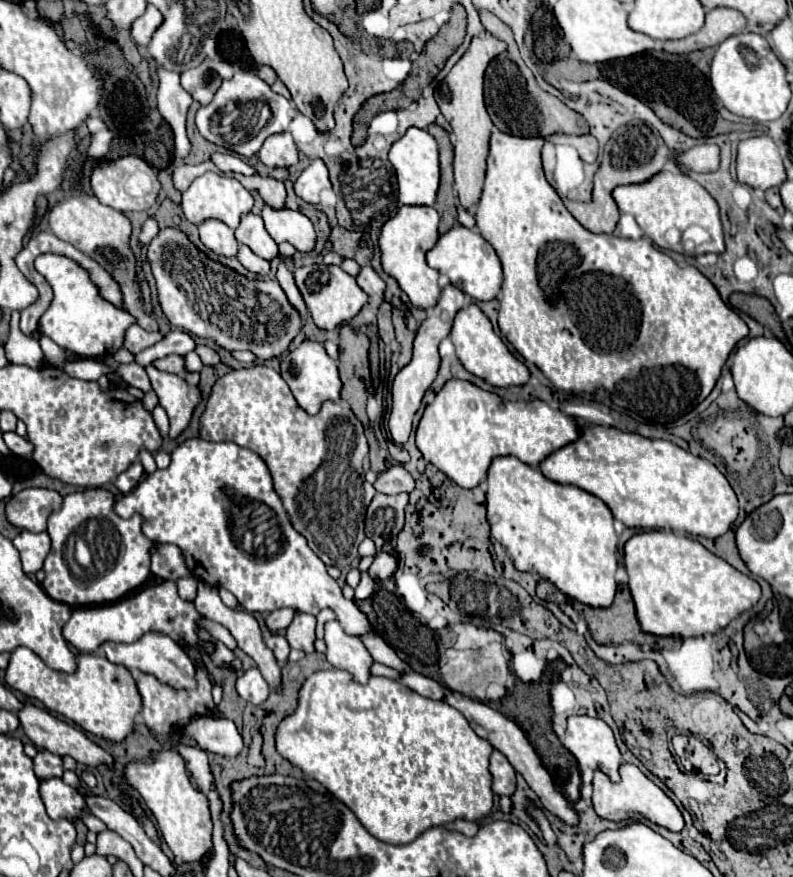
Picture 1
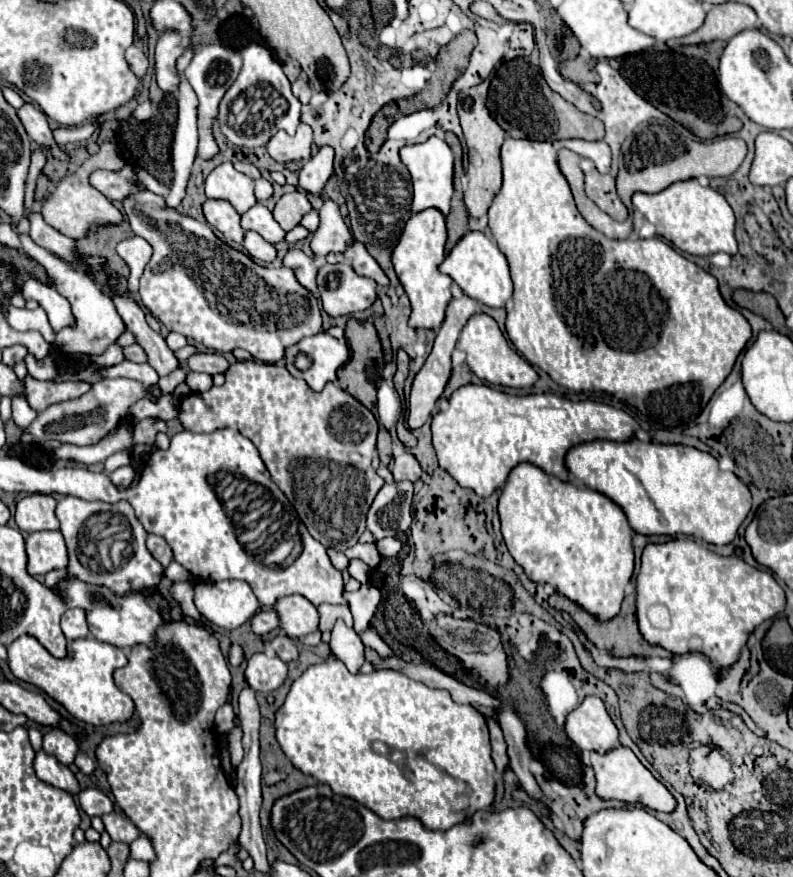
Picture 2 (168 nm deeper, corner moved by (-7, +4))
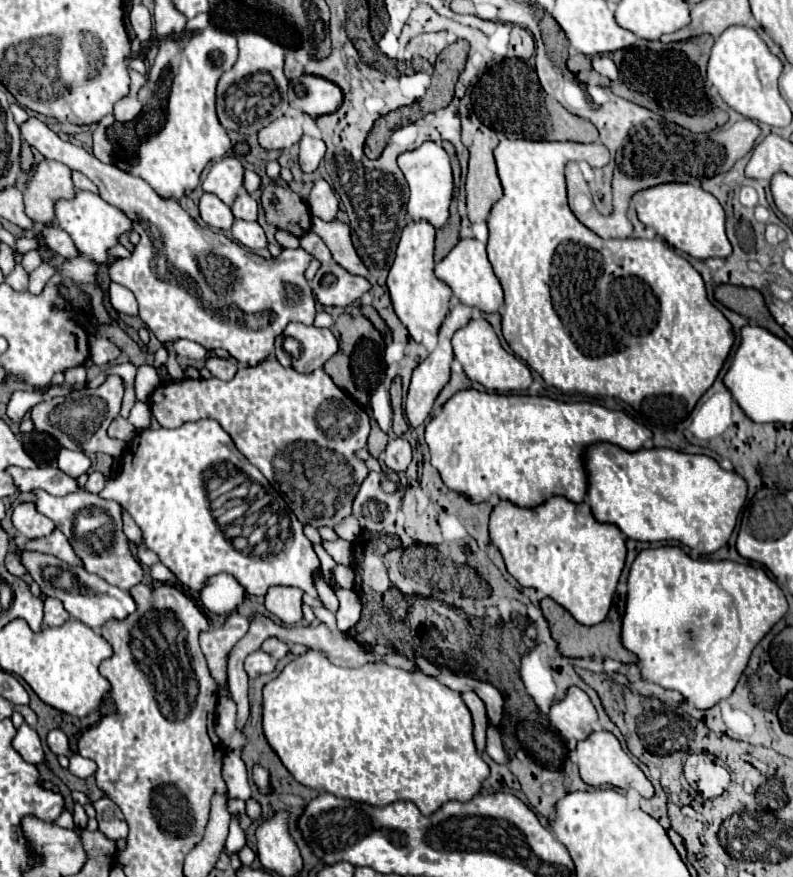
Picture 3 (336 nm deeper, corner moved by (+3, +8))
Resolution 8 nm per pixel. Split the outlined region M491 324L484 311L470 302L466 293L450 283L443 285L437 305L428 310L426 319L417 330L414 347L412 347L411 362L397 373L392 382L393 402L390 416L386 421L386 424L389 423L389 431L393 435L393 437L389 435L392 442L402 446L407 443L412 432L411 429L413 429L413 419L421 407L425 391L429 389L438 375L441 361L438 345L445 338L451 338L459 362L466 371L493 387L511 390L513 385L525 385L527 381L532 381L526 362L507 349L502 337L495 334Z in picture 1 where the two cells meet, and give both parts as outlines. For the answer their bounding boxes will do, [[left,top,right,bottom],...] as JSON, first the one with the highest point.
[[386,283,470,446],[449,302,532,390]]

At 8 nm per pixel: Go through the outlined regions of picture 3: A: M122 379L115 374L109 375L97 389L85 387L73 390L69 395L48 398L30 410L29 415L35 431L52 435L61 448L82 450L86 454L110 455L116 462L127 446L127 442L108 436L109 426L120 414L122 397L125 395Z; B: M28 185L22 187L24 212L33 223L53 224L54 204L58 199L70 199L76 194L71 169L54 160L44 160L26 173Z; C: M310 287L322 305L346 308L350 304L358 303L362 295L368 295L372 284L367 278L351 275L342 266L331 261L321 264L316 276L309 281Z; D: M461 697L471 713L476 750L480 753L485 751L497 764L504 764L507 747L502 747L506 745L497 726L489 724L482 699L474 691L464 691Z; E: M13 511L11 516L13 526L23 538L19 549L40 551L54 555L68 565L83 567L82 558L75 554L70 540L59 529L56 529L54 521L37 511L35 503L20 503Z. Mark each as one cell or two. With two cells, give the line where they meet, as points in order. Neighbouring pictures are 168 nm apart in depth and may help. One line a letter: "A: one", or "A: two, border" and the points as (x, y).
A: one
B: one
C: one
D: two, border (489, 724), (485, 729), (485, 750)
E: two, border (56, 529), (46, 536), (23, 540)

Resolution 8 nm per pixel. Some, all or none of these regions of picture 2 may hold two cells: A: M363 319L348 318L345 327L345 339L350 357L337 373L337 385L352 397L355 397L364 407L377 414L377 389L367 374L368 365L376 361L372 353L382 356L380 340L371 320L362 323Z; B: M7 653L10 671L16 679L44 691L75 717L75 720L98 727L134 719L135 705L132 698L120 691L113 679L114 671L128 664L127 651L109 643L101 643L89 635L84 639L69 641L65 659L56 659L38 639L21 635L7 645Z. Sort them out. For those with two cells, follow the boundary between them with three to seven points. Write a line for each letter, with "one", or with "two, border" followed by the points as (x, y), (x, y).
A: one
B: one

